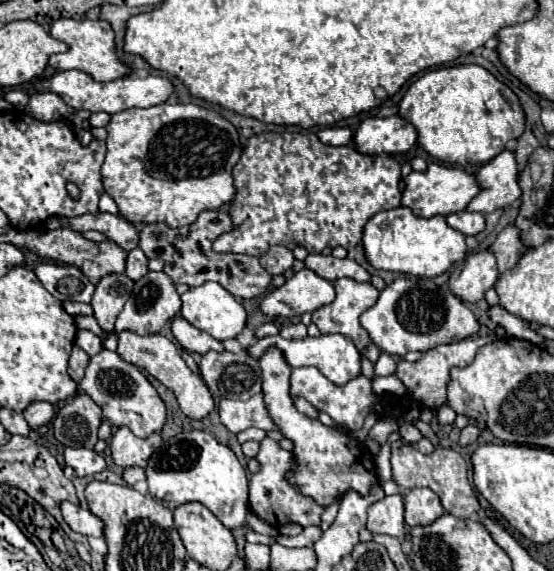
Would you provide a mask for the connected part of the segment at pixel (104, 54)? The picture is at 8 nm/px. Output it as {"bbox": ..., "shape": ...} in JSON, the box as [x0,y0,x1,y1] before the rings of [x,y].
{"bbox":[49,18,131,82],"shape":[[[63,18],[63,20],[57,20],[51,26],[49,34],[69,46],[69,52],[53,54],[49,58],[49,64],[55,70],[81,70],[81,72],[91,74],[99,82],[111,82],[111,80],[123,78],[123,76],[127,76],[131,72],[131,66],[121,62],[119,56],[117,56],[117,52],[115,52],[115,32],[113,32],[111,24],[105,22],[105,20]]]}

